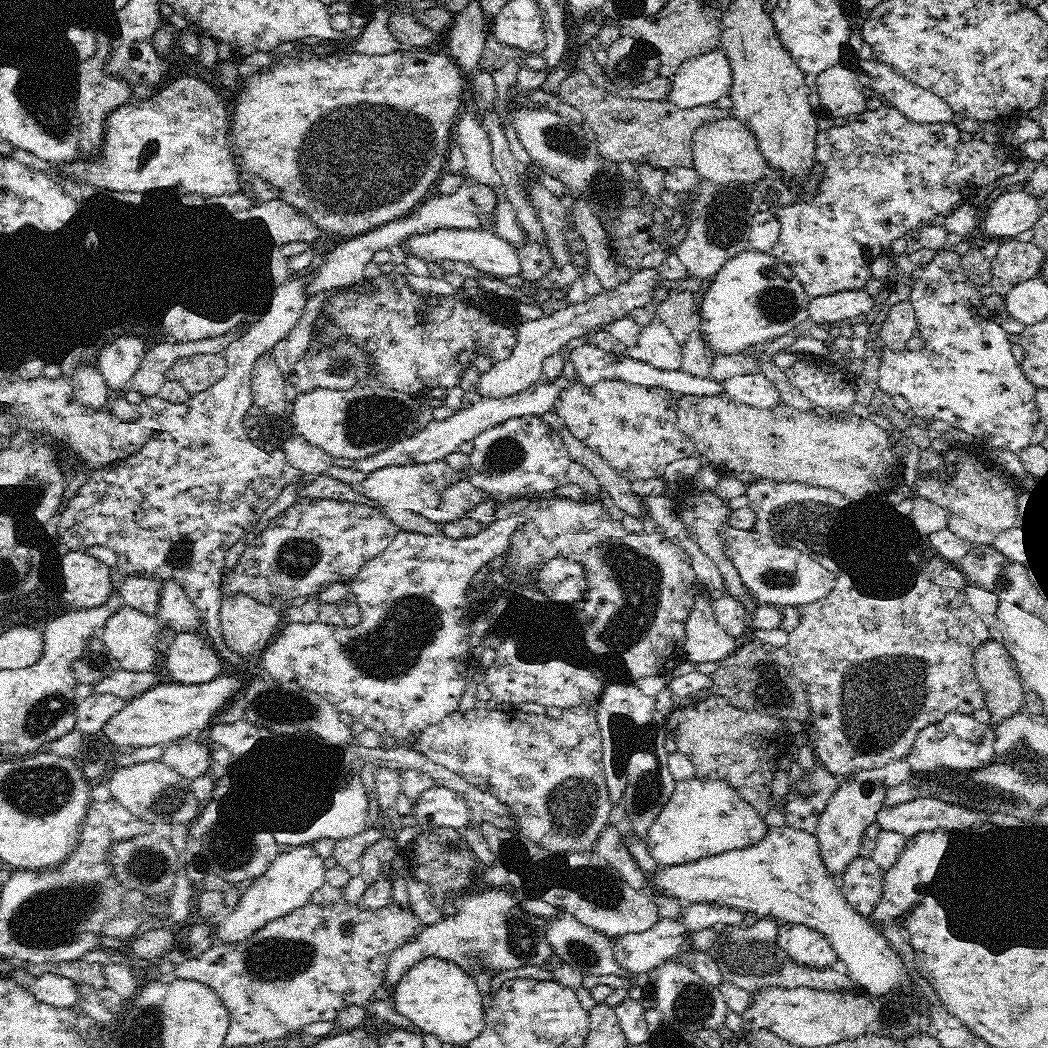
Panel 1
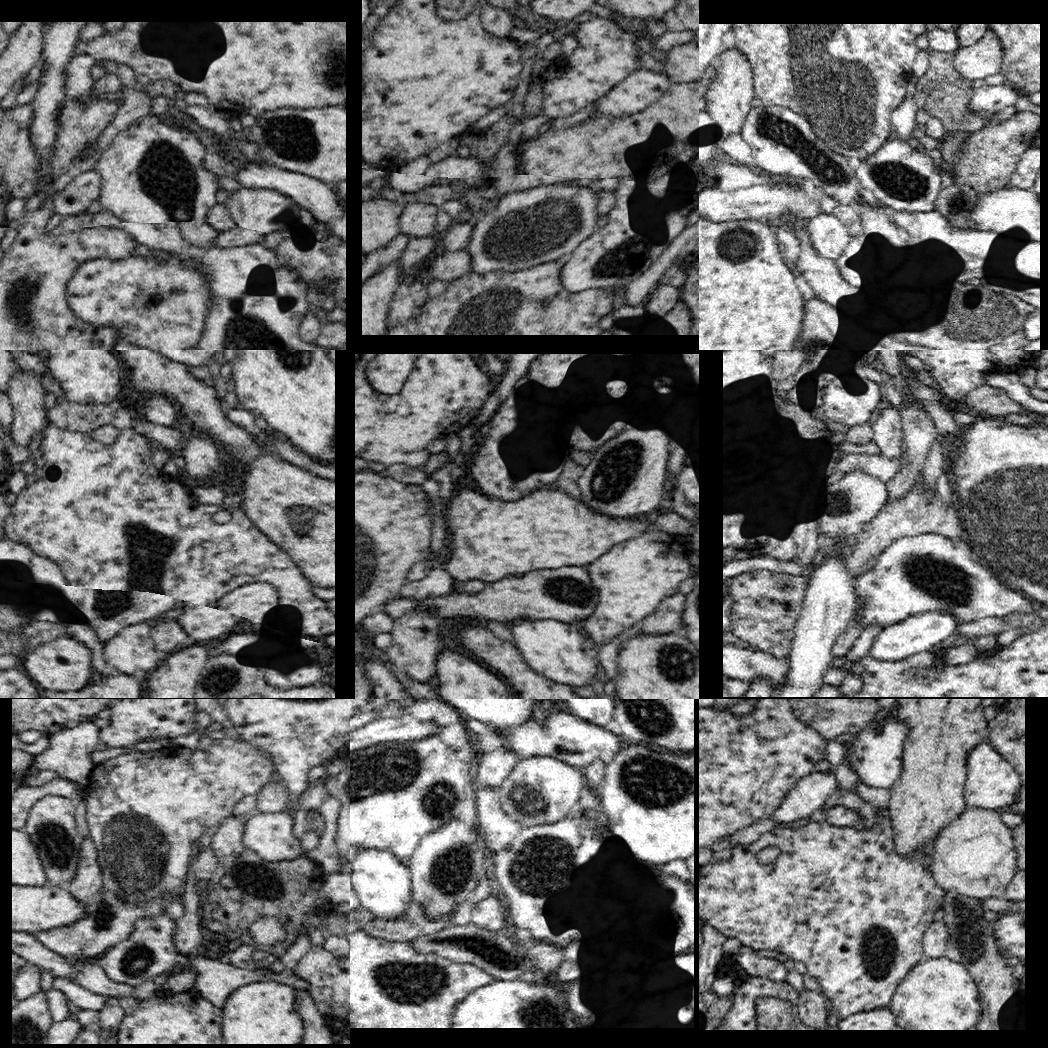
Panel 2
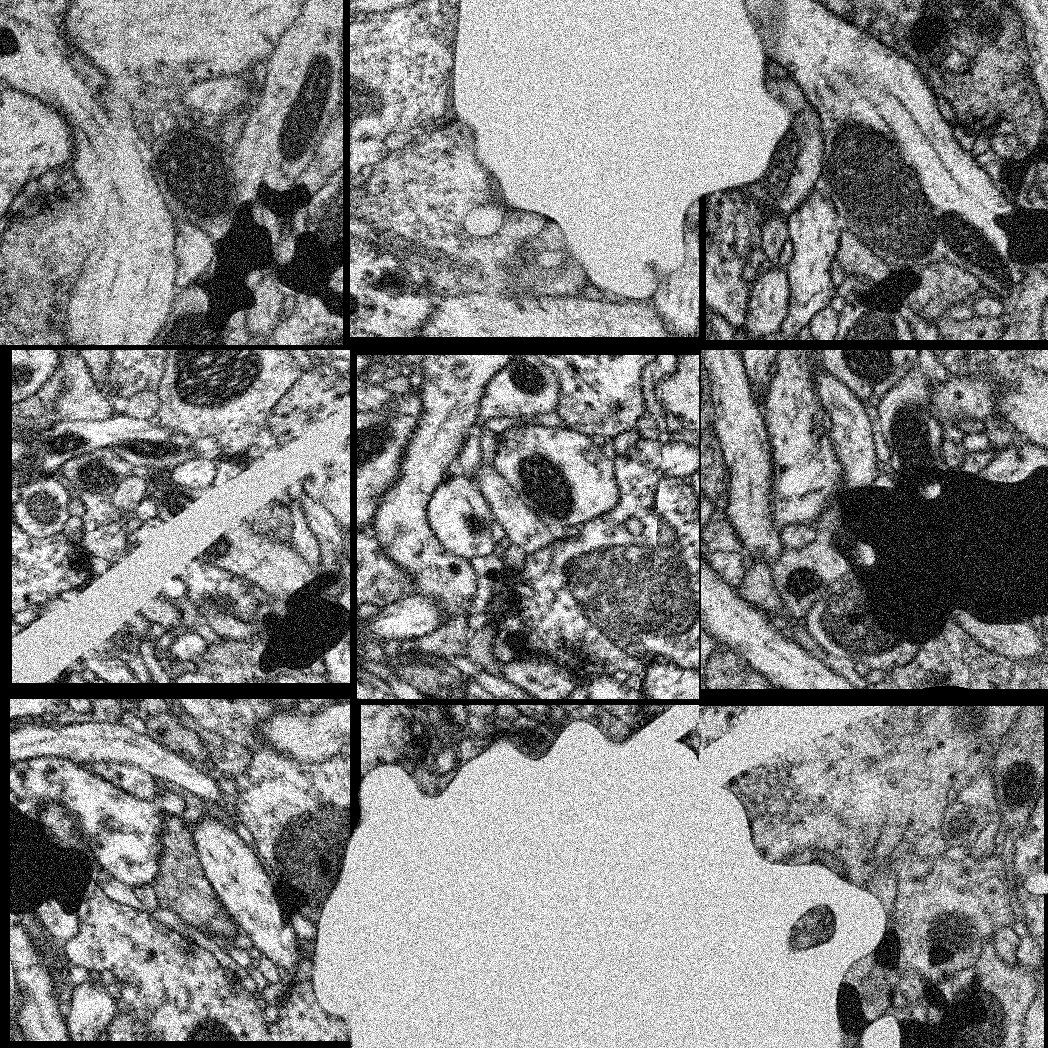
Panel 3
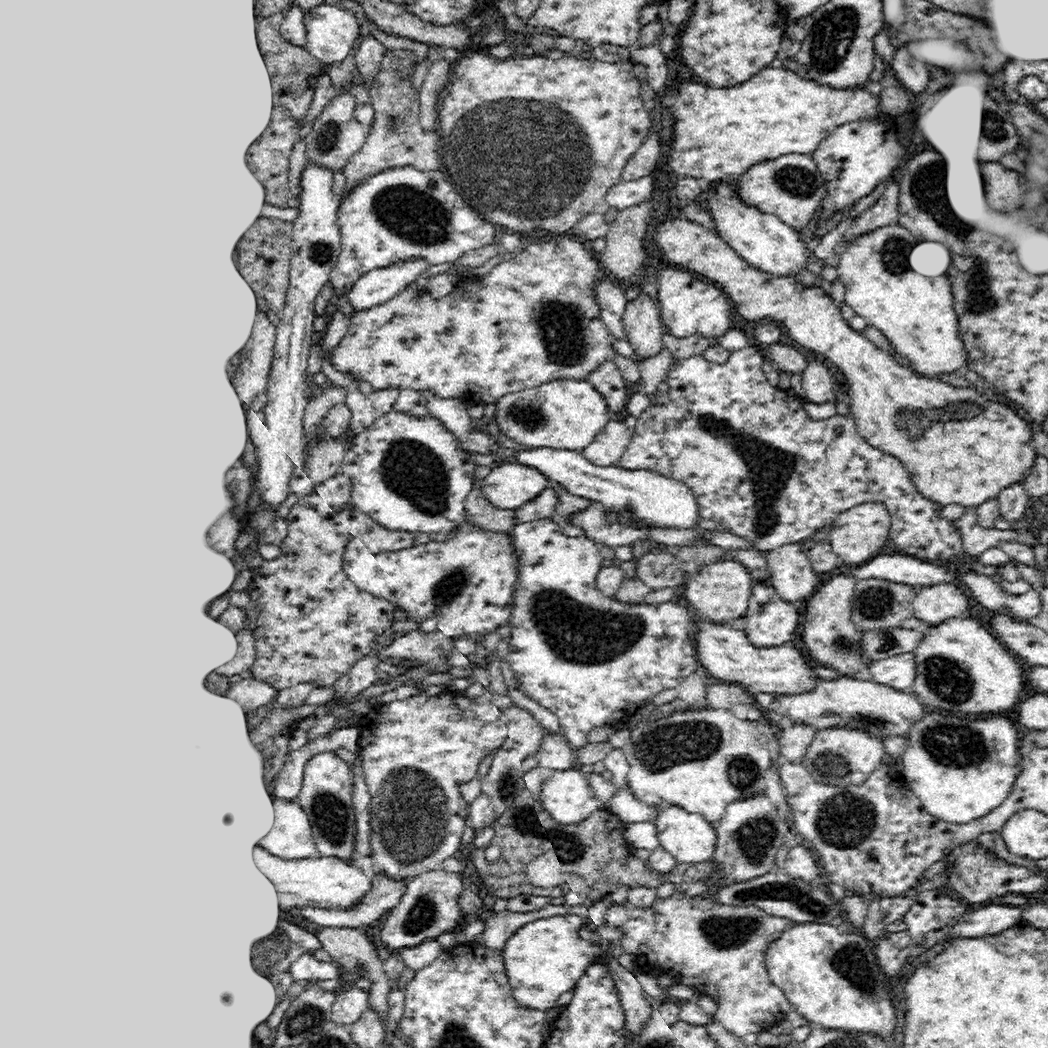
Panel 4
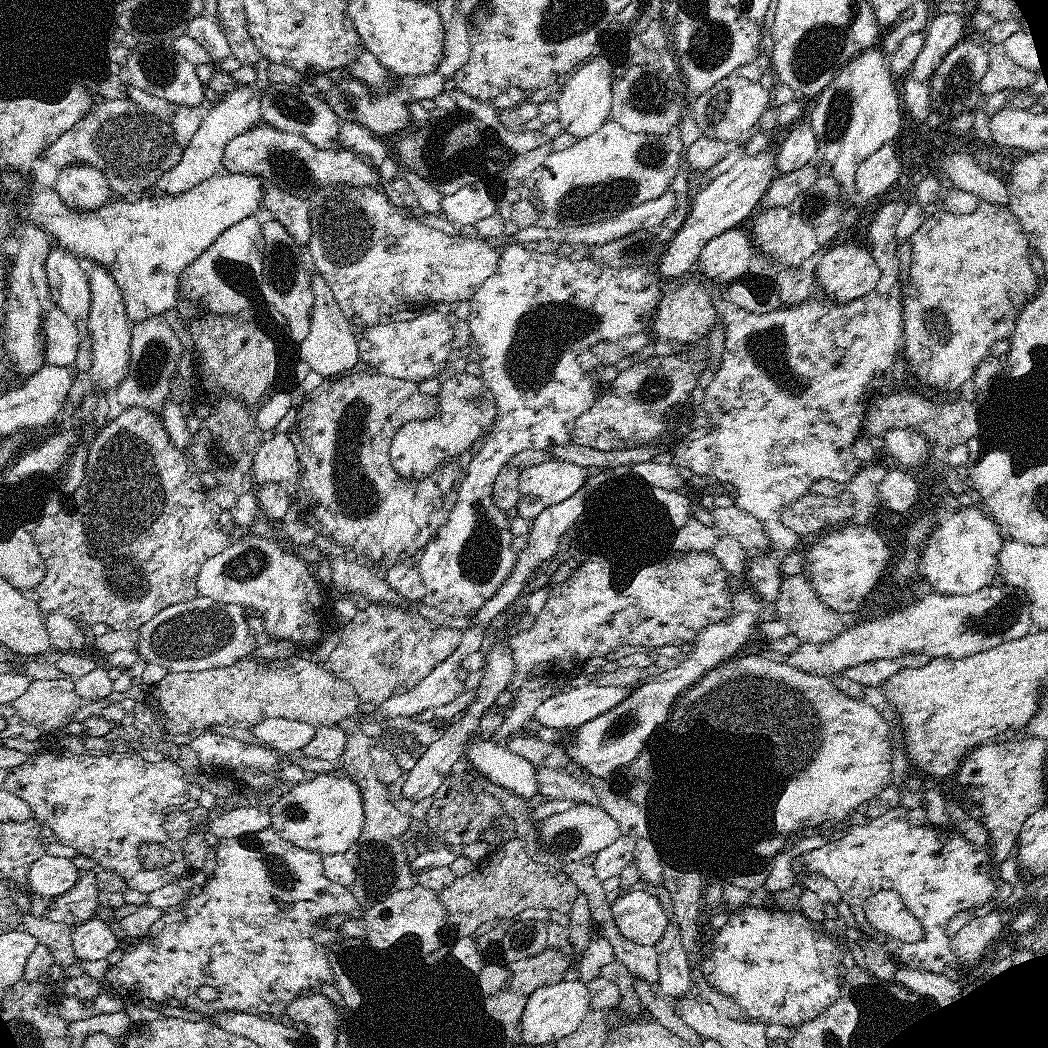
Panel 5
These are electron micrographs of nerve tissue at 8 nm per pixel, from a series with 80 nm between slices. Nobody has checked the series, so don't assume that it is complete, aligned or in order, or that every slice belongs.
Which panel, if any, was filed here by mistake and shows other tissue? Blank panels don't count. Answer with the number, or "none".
3

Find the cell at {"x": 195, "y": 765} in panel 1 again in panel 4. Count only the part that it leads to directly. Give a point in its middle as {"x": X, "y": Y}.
{"x": 793, "y": 741}

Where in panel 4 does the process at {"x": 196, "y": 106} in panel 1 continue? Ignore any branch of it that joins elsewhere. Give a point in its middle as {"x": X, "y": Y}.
{"x": 718, "y": 133}

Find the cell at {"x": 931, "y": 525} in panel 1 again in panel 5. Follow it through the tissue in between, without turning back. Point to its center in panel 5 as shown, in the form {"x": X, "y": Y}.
{"x": 95, "y": 684}

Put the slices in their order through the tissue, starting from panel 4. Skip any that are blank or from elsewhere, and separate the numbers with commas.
4, 2, 5, 1

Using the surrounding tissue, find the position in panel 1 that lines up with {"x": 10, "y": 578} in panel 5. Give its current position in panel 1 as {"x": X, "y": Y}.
{"x": 1011, "y": 670}

